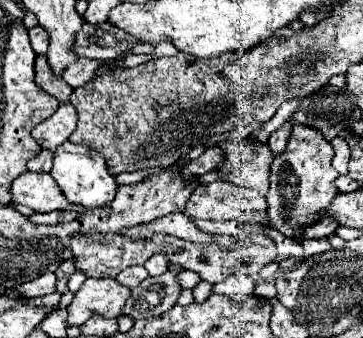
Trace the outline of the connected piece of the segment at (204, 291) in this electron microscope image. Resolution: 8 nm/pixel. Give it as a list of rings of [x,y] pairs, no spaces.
[[[202,280],[193,290],[195,302],[204,302],[209,297],[209,295],[211,295],[212,287],[213,285],[211,283]]]

